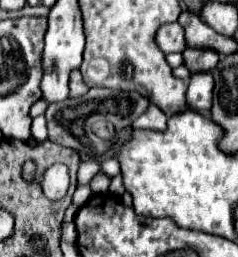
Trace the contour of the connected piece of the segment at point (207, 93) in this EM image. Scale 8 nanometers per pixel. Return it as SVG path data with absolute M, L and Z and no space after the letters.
M211 72L191 74L191 82L187 90L189 108L207 114L211 110L211 98L213 98L213 74Z

